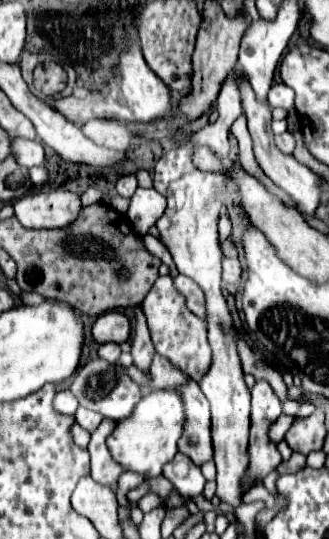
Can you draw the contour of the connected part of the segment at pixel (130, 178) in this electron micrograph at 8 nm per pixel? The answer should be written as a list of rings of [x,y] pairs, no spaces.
[[[124,175],[124,177],[120,177],[118,183],[116,183],[118,195],[122,195],[122,197],[126,197],[126,199],[130,199],[130,197],[134,195],[136,187],[138,187],[138,185],[136,185],[136,177],[134,177],[134,175]]]

